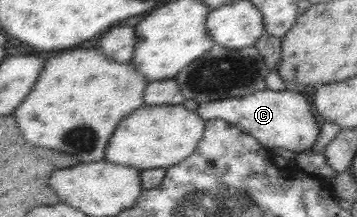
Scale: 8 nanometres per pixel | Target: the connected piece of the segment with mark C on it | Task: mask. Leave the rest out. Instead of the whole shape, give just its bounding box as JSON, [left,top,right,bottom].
[196,88,320,153]

